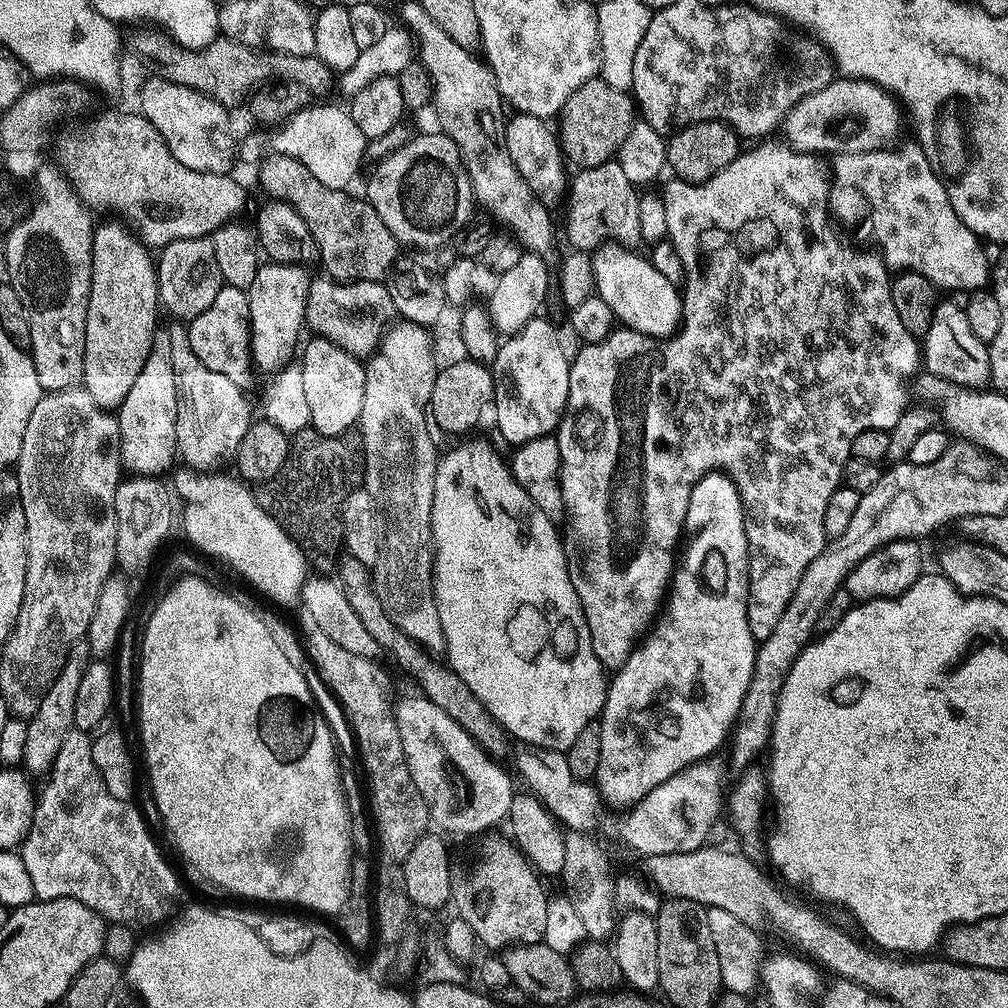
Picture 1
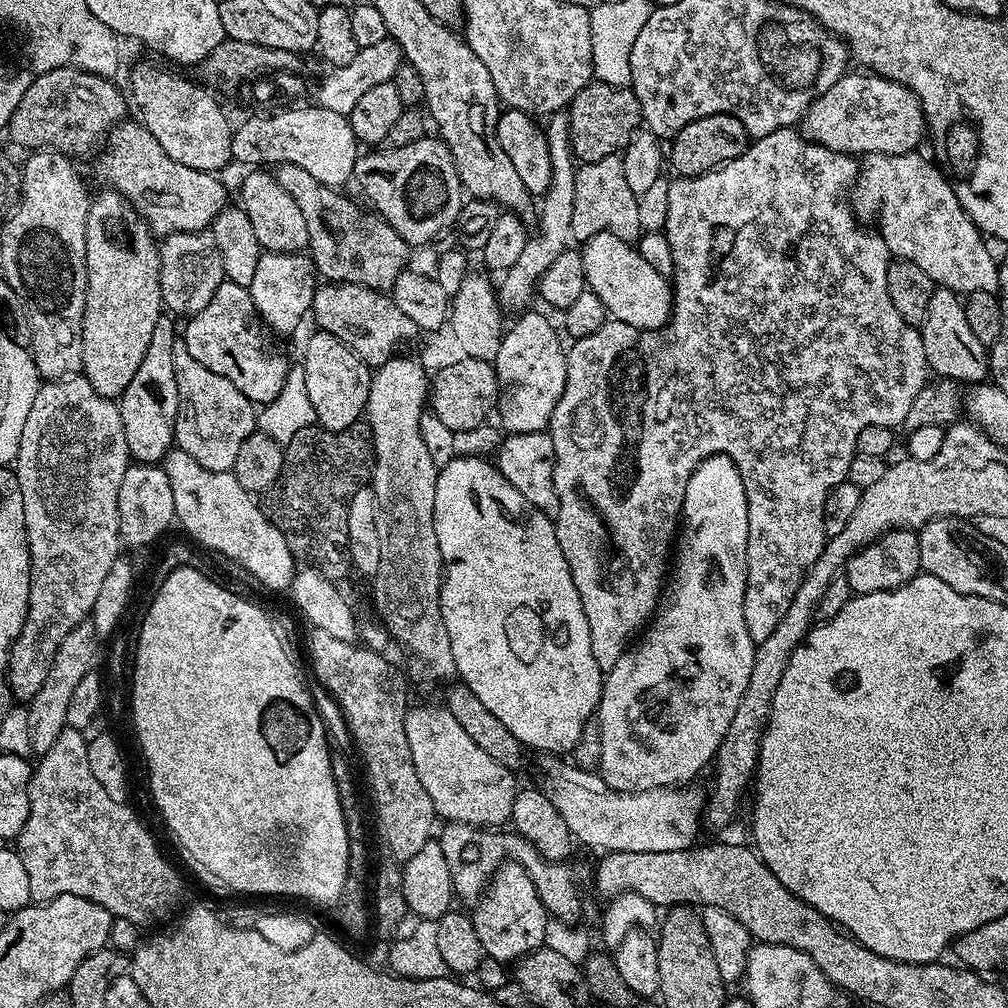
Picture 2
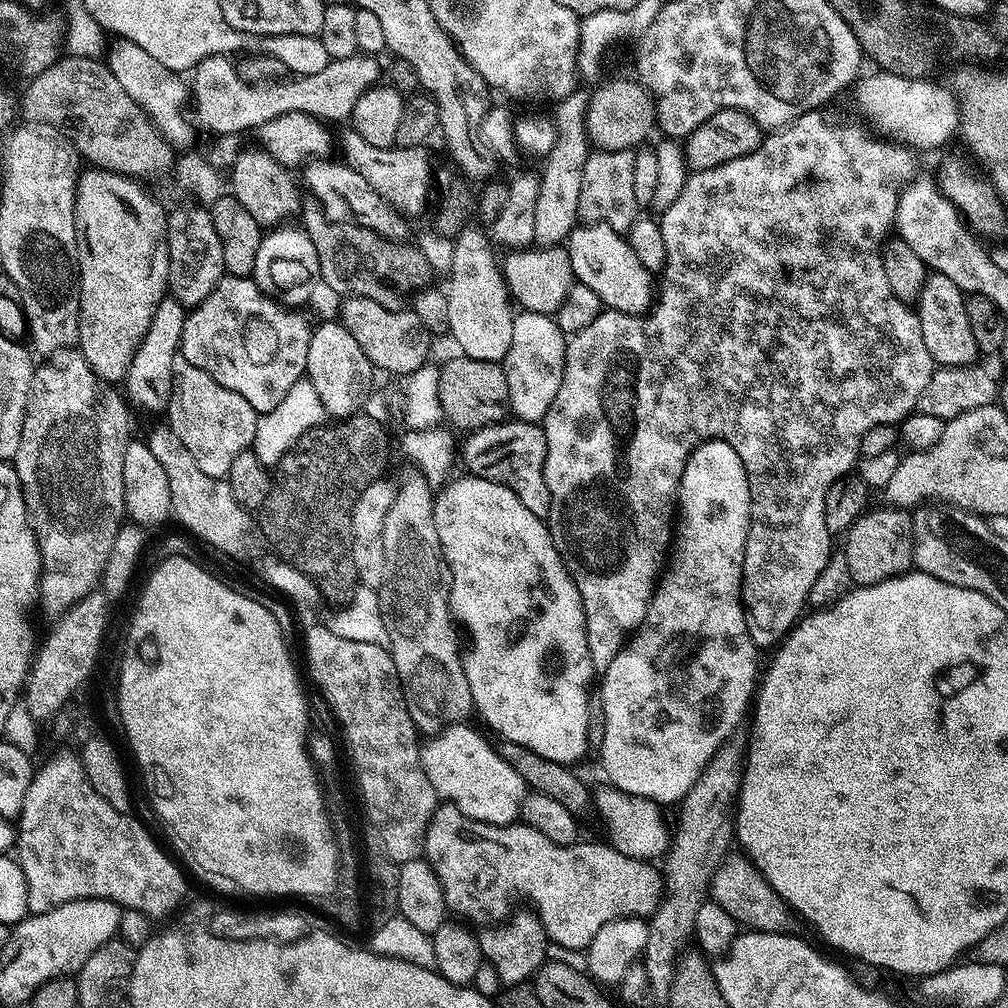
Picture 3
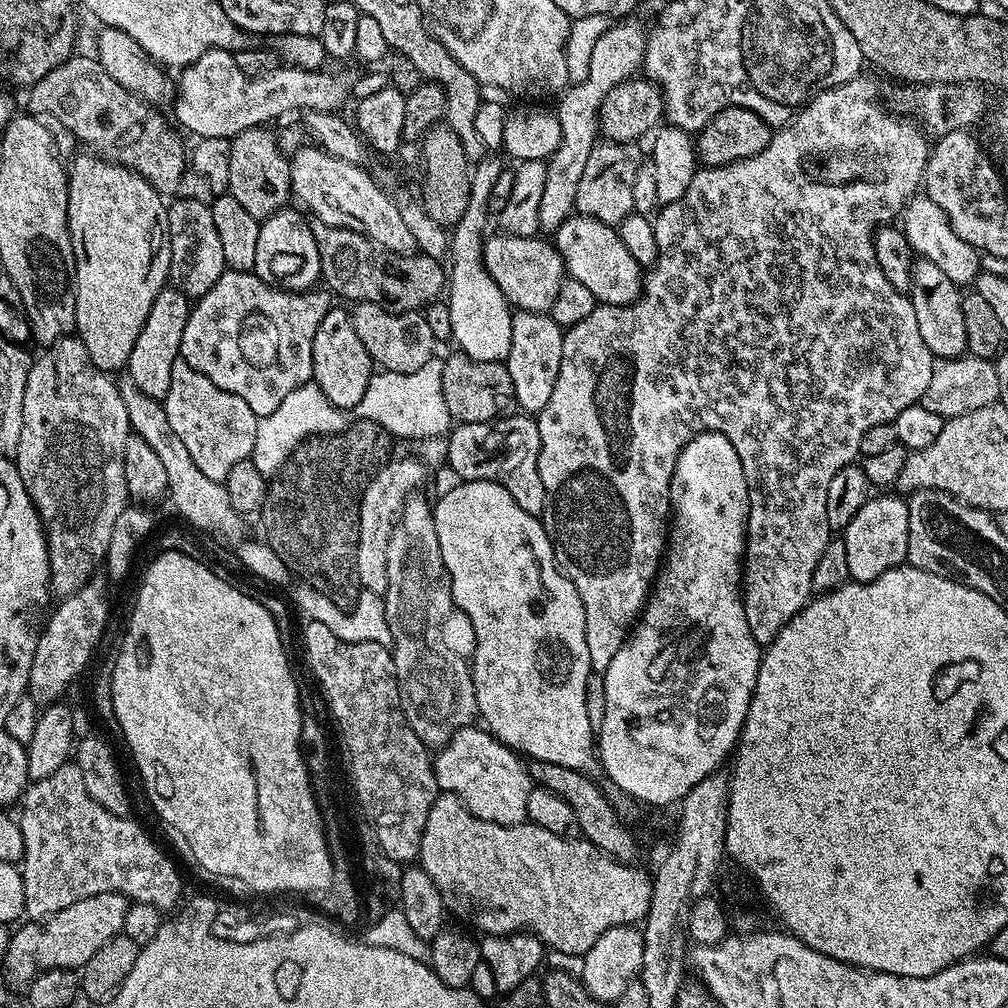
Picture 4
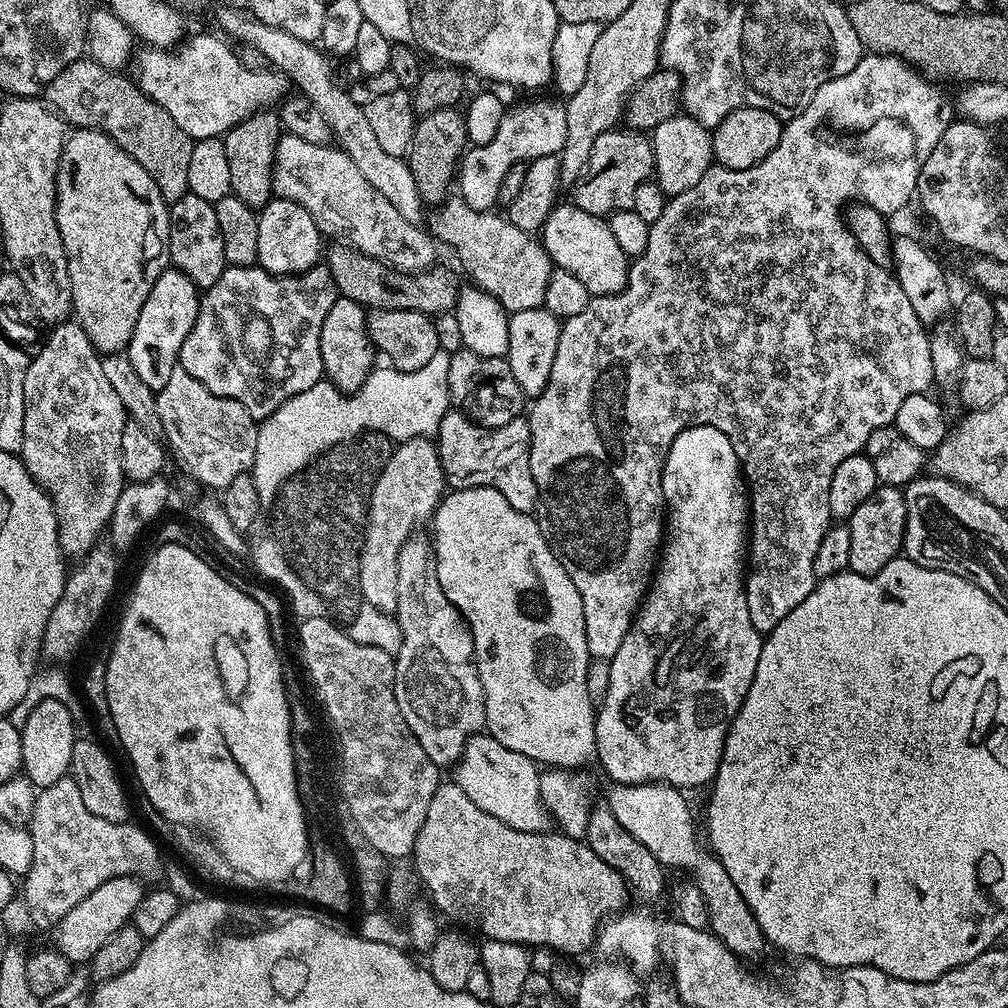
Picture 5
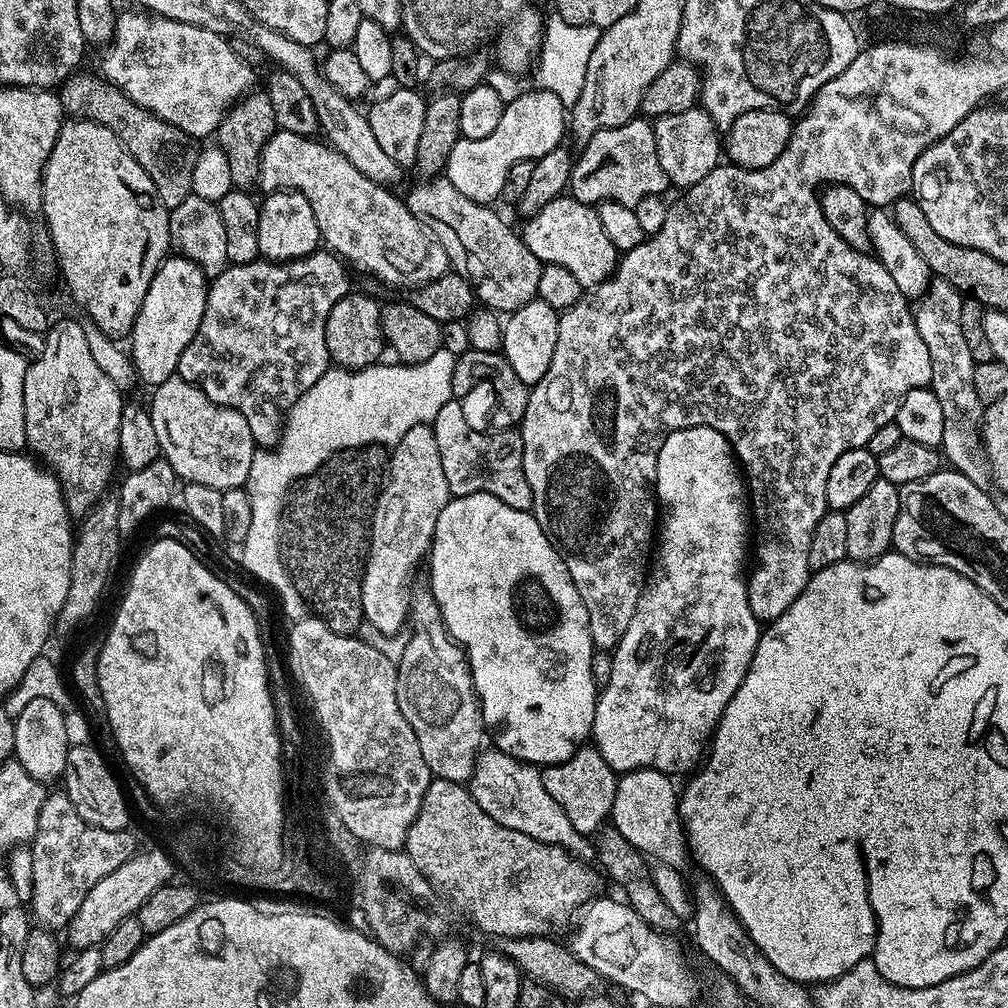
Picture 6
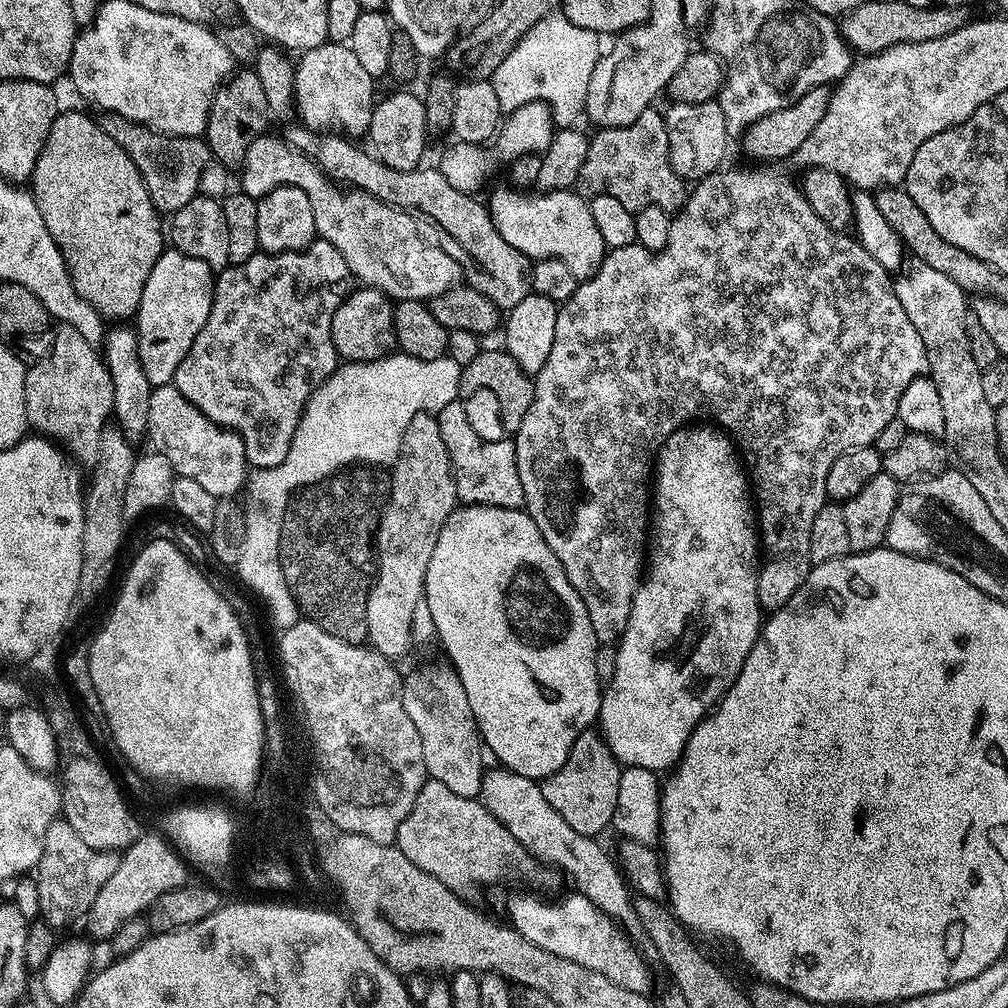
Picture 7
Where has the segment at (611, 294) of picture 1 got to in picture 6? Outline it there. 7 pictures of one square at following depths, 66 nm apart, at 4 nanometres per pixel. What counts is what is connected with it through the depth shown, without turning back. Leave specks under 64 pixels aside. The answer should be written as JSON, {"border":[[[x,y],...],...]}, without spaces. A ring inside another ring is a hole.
{"border":[[[565,194],[554,198],[554,202],[546,202],[538,214],[527,217],[523,221],[524,245],[539,258],[541,265],[557,264],[566,266],[574,278],[578,278],[581,289],[591,290],[608,279],[618,267],[618,253],[614,242],[606,238],[606,230],[602,230],[602,222],[598,218],[596,208],[591,204],[583,204]]]}

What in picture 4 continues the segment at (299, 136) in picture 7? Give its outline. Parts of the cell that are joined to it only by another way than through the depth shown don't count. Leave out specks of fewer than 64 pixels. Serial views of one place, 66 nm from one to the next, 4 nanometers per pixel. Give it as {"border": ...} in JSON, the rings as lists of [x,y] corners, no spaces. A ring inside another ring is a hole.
{"border":[[[495,235],[484,241],[484,262],[509,304],[522,312],[551,313],[554,298],[558,298],[558,290],[566,279],[564,259],[555,243],[540,240],[544,238]]]}

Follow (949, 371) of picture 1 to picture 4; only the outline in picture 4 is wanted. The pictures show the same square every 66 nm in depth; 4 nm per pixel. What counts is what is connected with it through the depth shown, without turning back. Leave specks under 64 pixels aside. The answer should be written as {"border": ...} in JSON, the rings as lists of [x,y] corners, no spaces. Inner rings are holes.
{"border":[[[923,258],[912,265],[912,290],[910,299],[918,318],[918,330],[922,330],[922,342],[940,360],[955,360],[968,352],[966,325],[962,318],[962,292],[953,280],[946,278],[934,262]]]}

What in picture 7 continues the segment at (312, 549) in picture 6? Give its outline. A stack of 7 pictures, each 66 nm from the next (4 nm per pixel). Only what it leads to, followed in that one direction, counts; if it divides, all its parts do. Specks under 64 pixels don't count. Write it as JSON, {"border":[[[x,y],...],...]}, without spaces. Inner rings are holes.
{"border":[[[353,466],[308,484],[289,500],[280,524],[280,565],[297,609],[307,619],[322,626],[326,634],[334,634],[334,638],[342,638],[351,644],[364,644],[368,639],[366,602],[376,574],[376,531],[388,502],[390,487],[389,477],[380,472],[383,471],[372,466]]]}

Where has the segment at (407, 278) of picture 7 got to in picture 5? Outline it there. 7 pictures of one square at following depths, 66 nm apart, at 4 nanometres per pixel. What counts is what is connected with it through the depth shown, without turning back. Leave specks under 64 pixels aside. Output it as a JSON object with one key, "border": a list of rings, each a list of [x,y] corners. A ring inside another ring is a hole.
{"border":[[[281,135],[276,143],[272,184],[283,199],[306,206],[325,237],[336,236],[332,238],[384,261],[399,272],[424,272],[437,263],[437,241],[420,224],[402,218],[339,146]]]}

